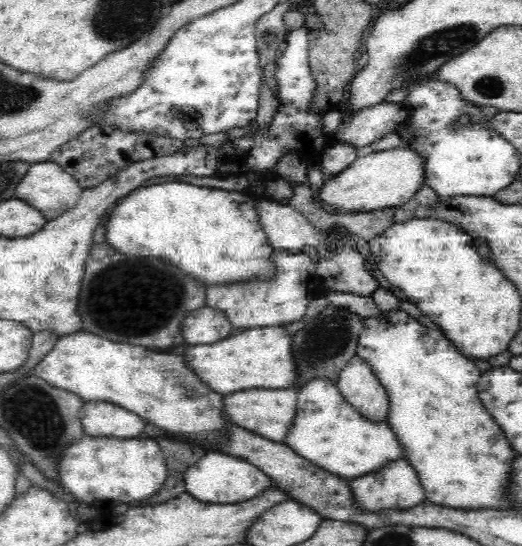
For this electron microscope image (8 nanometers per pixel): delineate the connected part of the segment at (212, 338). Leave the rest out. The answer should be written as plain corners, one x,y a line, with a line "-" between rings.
202,307
182,321
182,335
188,345
214,345
234,335
234,327
220,309

